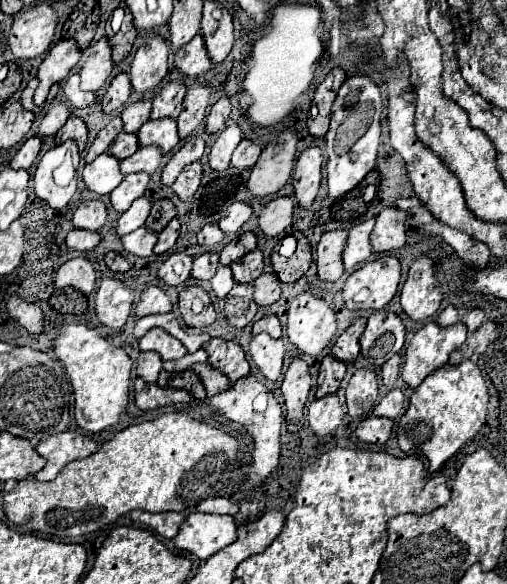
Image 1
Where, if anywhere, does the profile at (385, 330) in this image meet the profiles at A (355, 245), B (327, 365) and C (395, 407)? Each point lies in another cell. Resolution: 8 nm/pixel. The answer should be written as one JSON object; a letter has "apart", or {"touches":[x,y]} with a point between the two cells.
{"A":"apart","B":"apart","C":"apart"}

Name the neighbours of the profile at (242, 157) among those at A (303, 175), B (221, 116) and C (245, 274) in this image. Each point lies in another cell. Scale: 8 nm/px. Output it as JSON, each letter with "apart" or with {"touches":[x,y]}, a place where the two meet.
{"A":"apart","B":"apart","C":"apart"}

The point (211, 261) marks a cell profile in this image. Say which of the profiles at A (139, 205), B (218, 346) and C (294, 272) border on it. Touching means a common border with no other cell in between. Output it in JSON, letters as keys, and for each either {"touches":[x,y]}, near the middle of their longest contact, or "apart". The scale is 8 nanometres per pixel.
{"A":"apart","B":"apart","C":"apart"}

